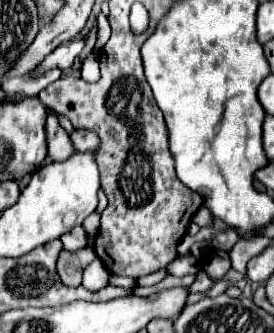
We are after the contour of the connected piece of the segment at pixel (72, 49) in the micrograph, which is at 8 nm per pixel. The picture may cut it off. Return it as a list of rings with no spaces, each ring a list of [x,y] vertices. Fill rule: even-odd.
[[[85,39],[72,40],[72,42],[66,42],[62,46],[58,46],[52,54],[48,54],[48,58],[44,58],[44,62],[40,64],[40,68],[36,68],[34,72],[42,72],[42,70],[50,70],[50,68],[62,68],[62,70],[68,70],[74,62],[74,58],[82,52],[86,44]]]

